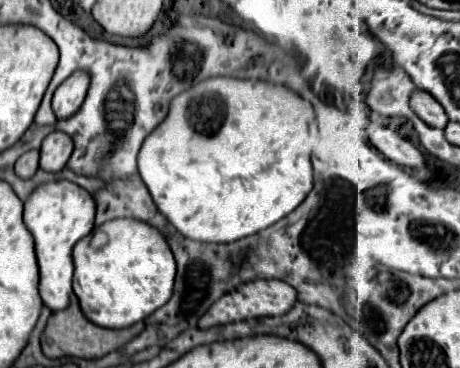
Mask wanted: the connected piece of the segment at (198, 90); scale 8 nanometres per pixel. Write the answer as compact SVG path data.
M216 76L192 84L170 102L170 112L138 152L138 172L156 208L186 238L234 242L288 216L312 190L312 144L318 138L310 102L284 84Z

